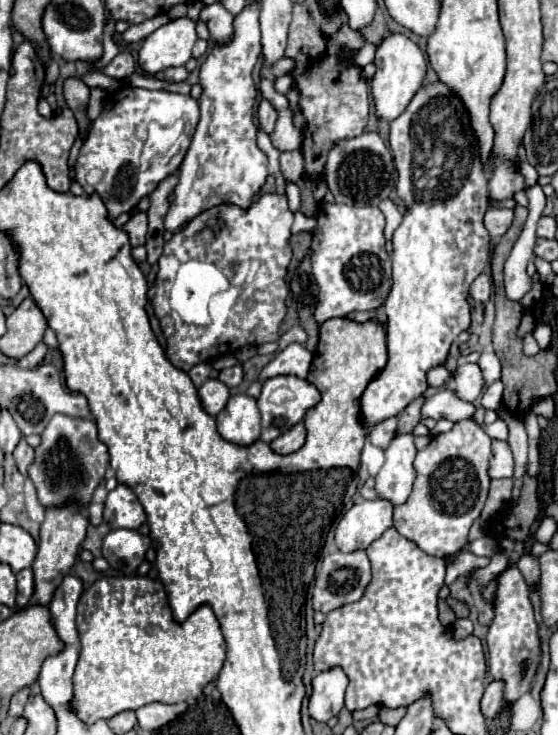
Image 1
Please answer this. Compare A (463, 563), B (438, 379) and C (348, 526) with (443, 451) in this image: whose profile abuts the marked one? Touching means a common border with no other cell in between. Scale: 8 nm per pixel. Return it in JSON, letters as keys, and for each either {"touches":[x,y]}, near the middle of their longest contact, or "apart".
{"A":{"touches":[455,553]},"B":"apart","C":{"touches":[392,515]}}

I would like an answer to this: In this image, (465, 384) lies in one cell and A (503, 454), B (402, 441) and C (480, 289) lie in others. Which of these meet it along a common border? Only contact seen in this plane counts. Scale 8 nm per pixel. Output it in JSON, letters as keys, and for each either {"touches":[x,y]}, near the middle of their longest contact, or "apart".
{"A":"apart","B":"apart","C":"apart"}

